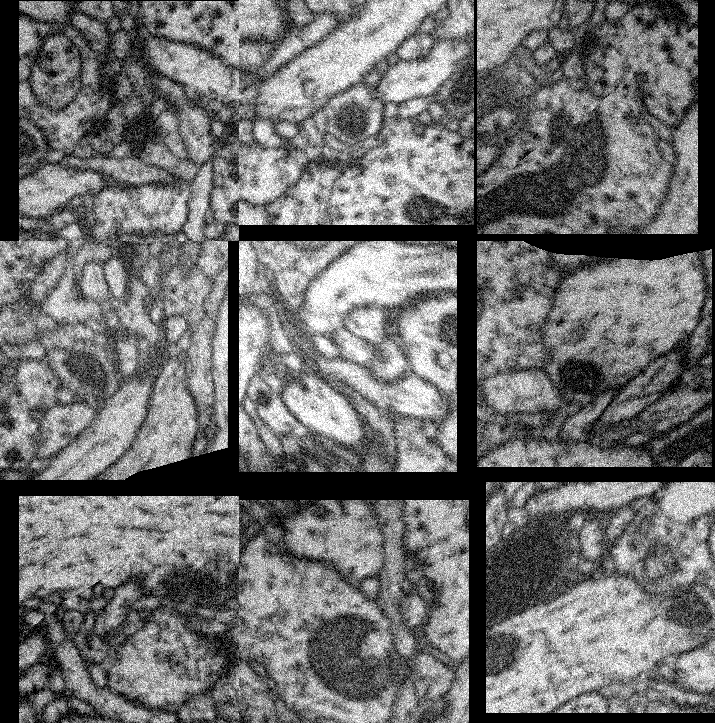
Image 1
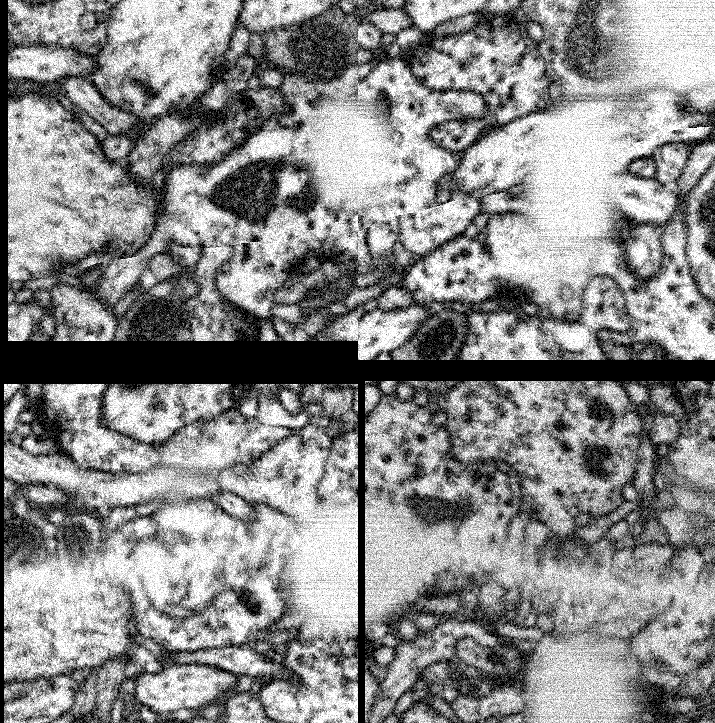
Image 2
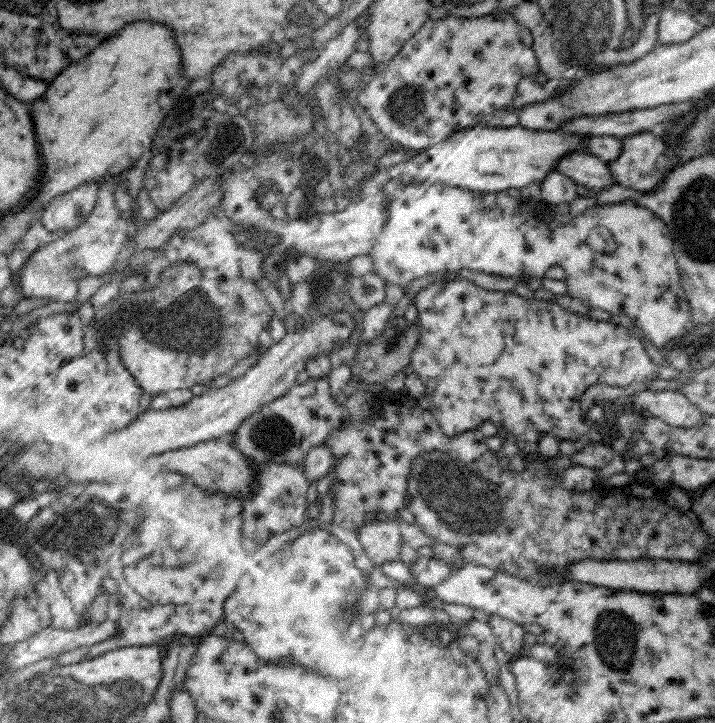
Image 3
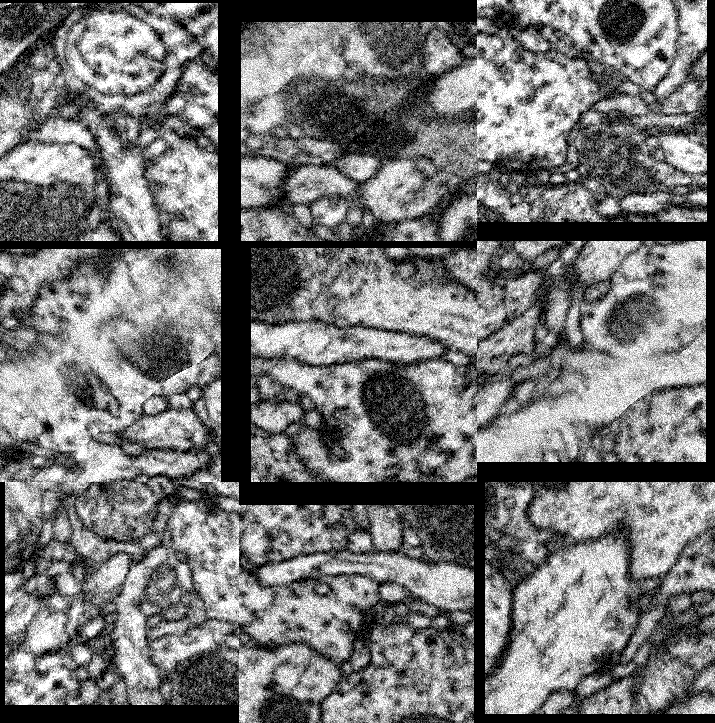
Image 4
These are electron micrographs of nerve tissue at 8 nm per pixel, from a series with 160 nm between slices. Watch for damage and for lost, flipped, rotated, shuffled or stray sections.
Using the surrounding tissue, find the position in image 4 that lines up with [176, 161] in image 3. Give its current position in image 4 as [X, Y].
[666, 657]

